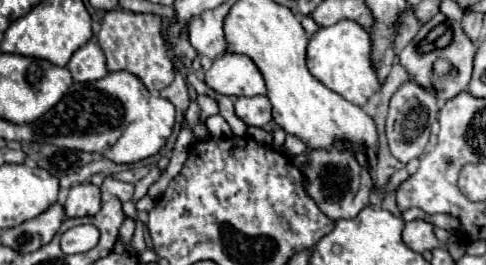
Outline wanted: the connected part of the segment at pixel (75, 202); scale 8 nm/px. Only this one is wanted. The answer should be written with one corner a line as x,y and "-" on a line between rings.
95,184
73,186
69,196
67,196
67,202
63,204
63,208
65,208
65,216
69,216
69,218
97,214
99,208
101,208
99,188

